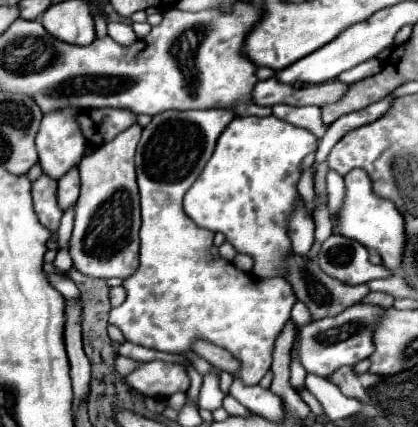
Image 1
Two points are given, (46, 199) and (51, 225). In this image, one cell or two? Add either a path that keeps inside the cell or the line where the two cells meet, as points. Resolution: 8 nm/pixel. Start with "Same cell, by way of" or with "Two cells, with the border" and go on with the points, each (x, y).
Same cell, by way of (54, 212)

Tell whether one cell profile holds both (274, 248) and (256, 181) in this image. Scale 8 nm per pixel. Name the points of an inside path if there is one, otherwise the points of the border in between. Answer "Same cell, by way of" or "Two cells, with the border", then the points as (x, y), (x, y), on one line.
Same cell, by way of (264, 215)

